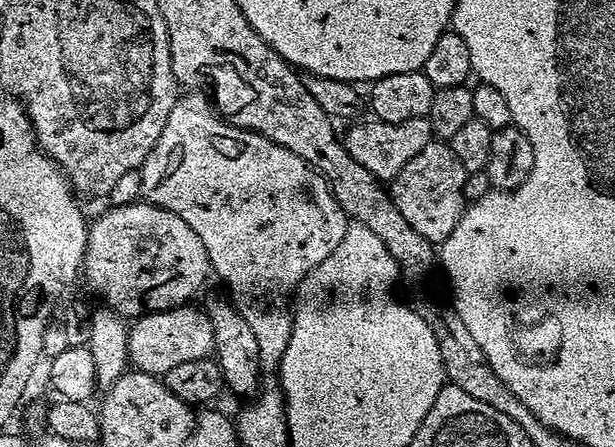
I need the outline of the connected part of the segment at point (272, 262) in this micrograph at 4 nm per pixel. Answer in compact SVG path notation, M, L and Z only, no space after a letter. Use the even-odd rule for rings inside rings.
M202 94L179 95L178 100L172 106L172 114L168 114L168 122L164 122L164 130L160 134L156 146L150 151L146 161L142 163L140 171L142 174L142 196L145 203L155 204L178 215L196 232L200 241L204 242L204 250L210 259L213 275L215 277L218 275L226 283L226 288L230 291L228 293L230 303L234 305L240 318L244 318L244 322L248 322L252 335L256 337L256 350L259 351L258 366L261 375L263 377L277 377L278 367L284 358L284 350L288 346L288 338L290 337L292 312L288 307L288 297L317 264L324 262L324 258L328 258L328 254L332 254L332 250L336 250L336 246L340 246L340 238L344 238L344 230L348 223L346 211L340 206L340 202L336 202L328 182L309 164L305 164L299 156L292 154L292 150L286 150L284 146L274 144L260 134L238 128L222 119L212 107L211 101Z

